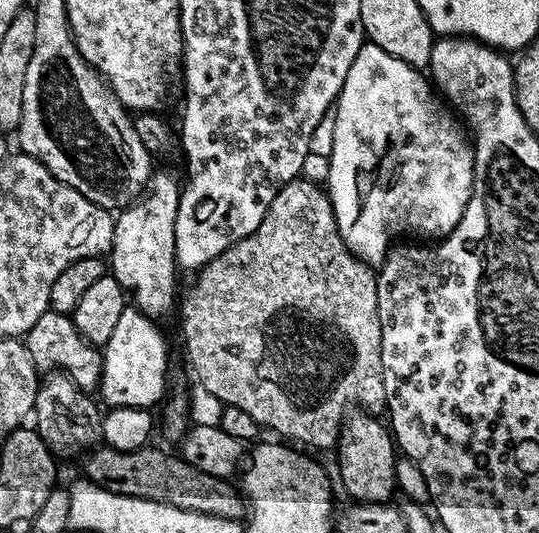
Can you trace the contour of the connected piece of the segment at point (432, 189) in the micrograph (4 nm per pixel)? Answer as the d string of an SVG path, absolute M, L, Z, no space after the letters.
M365 41L364 47L358 52L358 56L354 56L354 64L350 64L350 72L346 72L346 80L342 84L340 94L336 97L334 103L334 117L331 119L331 122L333 121L332 155L328 158L328 182L326 181L328 199L332 201L334 216L342 240L357 258L361 258L363 262L368 263L373 268L379 267L388 257L389 249L396 240L392 238L398 237L403 230L408 234L425 234L428 237L425 239L428 240L439 240L445 234L449 234L458 224L458 220L462 220L462 212L466 212L466 204L472 195L474 152L469 135L466 133L465 127L458 121L457 115L438 97L433 83L425 75L424 79L420 74L423 73L417 67L390 56L390 52L382 52L382 48L378 48L373 42Z

